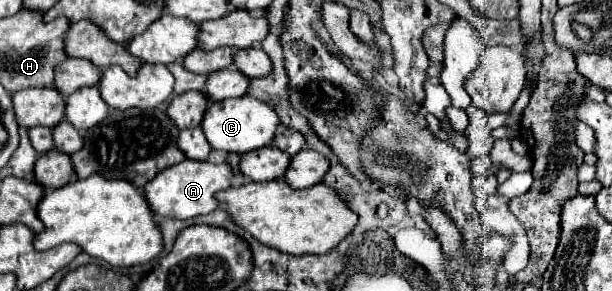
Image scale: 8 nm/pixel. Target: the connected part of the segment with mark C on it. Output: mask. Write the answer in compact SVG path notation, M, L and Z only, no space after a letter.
M240 96L240 98L222 100L222 102L212 102L200 126L214 150L244 154L244 152L268 146L274 138L278 124L280 124L278 116L270 106L266 106L266 102L258 102L256 98L250 98L250 96Z

